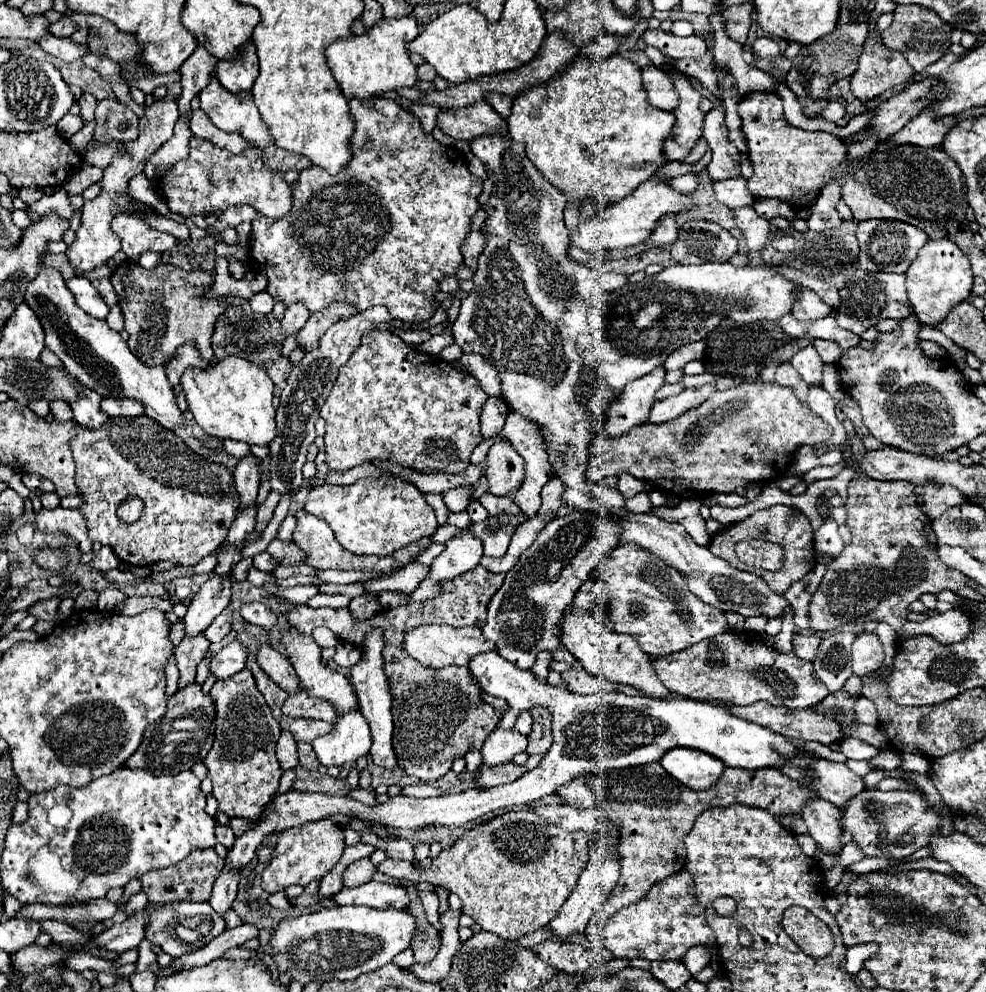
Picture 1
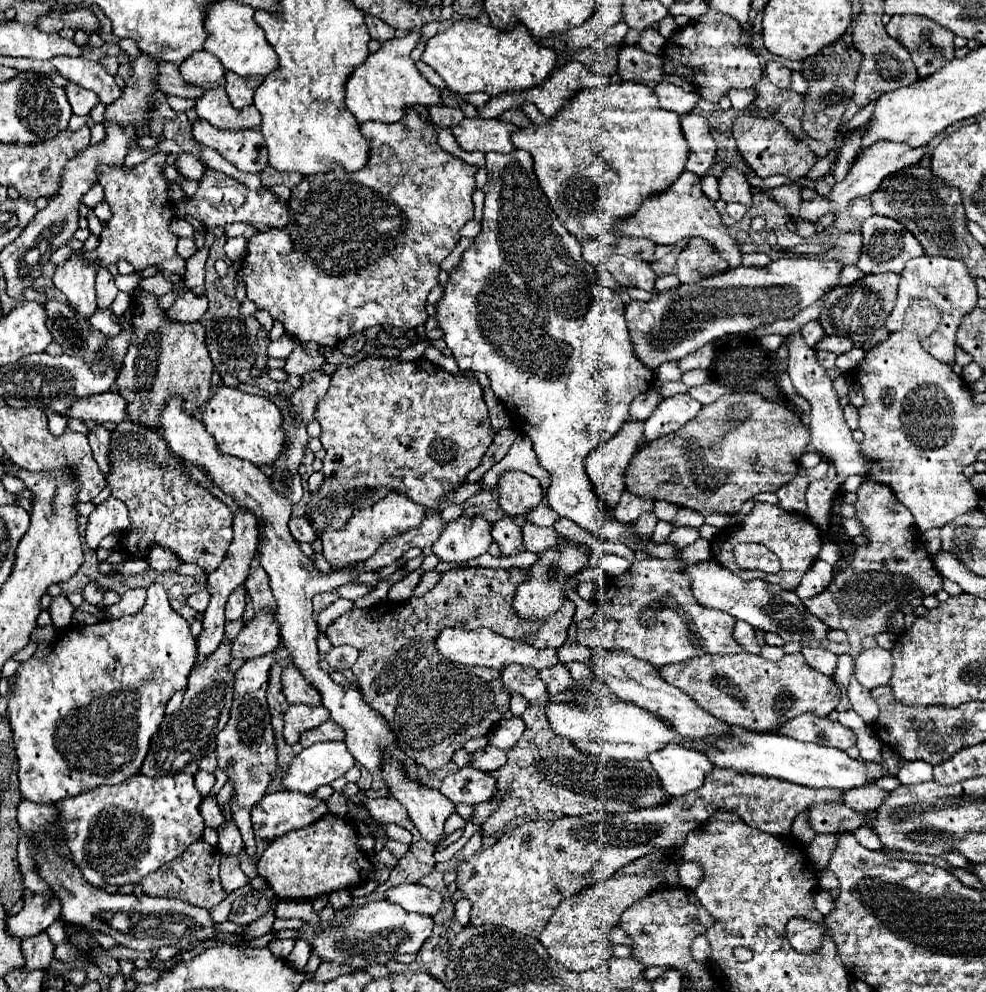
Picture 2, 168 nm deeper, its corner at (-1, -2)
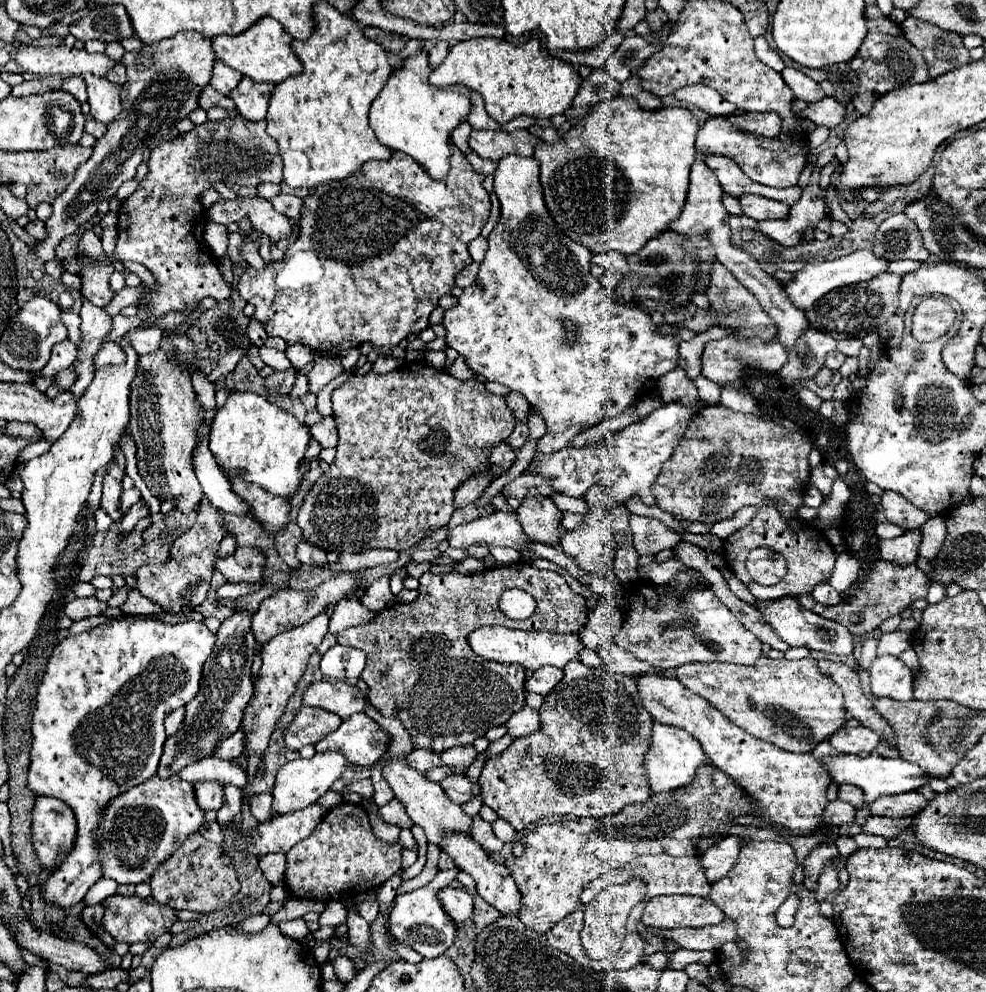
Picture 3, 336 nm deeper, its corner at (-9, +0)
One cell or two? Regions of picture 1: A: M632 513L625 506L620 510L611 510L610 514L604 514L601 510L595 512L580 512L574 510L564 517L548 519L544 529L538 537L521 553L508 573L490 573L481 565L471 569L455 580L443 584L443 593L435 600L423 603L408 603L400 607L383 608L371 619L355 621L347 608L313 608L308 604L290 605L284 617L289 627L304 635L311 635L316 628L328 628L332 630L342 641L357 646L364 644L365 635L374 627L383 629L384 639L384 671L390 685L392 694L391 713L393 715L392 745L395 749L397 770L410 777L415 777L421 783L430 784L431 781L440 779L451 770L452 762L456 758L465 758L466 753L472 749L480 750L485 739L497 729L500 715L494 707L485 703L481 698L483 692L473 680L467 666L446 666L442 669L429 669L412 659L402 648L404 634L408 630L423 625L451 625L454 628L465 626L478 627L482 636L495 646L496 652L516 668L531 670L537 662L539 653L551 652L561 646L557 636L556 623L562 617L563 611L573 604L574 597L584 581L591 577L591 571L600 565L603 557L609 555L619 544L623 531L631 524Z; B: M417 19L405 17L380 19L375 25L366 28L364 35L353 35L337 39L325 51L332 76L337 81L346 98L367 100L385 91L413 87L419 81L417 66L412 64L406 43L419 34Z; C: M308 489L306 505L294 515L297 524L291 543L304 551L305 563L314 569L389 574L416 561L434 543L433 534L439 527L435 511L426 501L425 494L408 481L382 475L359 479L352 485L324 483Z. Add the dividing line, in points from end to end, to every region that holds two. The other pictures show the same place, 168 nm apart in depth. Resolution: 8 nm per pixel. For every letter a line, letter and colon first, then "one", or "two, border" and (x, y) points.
A: two, border (505, 574), (502, 583), (487, 603), (486, 618), (481, 628)
B: one
C: two, border (303, 509), (321, 518), (334, 537), (355, 554), (391, 554), (421, 536), (432, 536)

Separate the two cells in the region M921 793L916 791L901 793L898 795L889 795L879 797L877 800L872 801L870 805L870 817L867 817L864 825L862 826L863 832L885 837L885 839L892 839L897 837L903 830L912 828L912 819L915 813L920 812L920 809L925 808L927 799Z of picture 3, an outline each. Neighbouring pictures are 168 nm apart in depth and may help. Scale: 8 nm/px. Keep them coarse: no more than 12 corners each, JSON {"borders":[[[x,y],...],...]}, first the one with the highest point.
{"borders":[[[916,791],[879,797],[870,815],[902,819],[925,808]],[[870,815],[863,832],[892,839],[912,828],[912,819]]]}

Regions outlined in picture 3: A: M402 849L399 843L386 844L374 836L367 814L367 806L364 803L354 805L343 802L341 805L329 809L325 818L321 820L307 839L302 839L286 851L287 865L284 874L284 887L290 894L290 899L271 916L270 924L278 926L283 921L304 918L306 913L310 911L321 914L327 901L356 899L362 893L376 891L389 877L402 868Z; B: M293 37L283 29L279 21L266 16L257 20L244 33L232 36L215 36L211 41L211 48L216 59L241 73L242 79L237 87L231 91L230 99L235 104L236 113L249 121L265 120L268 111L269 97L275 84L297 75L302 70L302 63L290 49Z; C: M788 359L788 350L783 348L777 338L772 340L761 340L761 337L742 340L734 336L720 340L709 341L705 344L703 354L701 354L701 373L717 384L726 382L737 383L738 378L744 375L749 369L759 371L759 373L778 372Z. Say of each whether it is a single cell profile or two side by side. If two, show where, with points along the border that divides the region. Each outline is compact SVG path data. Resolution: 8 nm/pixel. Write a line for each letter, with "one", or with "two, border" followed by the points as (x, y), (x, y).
A: two, border (290, 898), (312, 898), (320, 900), (324, 904)
B: two, border (242, 76), (247, 76), (256, 82), (268, 81), (274, 84)
C: one

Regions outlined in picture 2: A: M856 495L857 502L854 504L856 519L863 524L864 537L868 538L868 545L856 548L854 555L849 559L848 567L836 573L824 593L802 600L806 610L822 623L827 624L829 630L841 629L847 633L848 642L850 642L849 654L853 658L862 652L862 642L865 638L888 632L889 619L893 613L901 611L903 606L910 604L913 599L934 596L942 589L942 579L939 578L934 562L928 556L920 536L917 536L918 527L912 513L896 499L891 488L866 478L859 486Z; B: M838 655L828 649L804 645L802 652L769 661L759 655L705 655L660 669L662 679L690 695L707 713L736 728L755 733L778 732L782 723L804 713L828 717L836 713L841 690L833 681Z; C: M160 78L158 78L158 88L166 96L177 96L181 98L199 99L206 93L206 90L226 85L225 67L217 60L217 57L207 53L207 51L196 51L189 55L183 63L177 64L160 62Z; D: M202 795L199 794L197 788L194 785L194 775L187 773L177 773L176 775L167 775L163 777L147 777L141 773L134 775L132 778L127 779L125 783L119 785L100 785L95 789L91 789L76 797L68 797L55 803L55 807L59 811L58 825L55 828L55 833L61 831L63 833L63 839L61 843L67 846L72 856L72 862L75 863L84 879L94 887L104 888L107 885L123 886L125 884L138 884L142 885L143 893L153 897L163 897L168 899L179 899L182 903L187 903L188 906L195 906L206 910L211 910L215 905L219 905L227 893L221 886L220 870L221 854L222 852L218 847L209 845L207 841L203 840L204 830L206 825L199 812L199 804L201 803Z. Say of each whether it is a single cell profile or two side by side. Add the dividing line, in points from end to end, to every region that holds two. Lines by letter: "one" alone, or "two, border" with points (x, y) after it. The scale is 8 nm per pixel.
A: one
B: two, border (802, 652), (801, 654), (804, 658), (815, 669), (831, 677)
C: two, border (179, 66), (179, 72), (186, 80), (206, 89)
D: two, border (202, 838), (191, 843), (171, 860), (149, 872), (140, 882)

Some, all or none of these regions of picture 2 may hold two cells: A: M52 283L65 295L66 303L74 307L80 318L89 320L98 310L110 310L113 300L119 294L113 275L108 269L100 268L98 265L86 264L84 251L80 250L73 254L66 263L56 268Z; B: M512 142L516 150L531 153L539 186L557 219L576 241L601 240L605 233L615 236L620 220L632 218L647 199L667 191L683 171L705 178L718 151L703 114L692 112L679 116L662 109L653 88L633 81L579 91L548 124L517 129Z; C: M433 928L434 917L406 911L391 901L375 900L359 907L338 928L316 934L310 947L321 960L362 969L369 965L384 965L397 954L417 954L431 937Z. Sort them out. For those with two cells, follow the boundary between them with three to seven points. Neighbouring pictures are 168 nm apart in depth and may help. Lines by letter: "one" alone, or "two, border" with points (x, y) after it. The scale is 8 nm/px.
A: two, border (99, 267), (96, 271), (93, 285), (98, 309)
B: two, border (681, 116), (679, 119), (680, 129), (688, 146), (686, 169)
C: one

